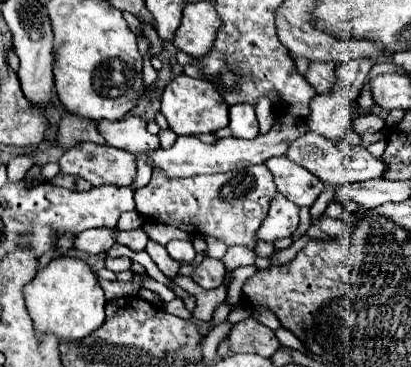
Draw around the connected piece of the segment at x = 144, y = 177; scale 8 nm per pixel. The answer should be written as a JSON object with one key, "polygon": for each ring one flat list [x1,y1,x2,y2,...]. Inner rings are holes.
{"polygon":[[141,163,141,167,137,167,137,177,135,177,131,189,137,191,137,189,145,187,145,185,151,181,151,173,153,173,153,171,149,171,149,167,145,167,145,163]]}

